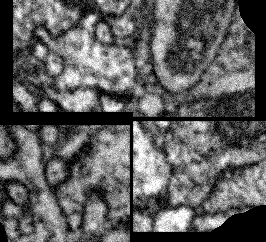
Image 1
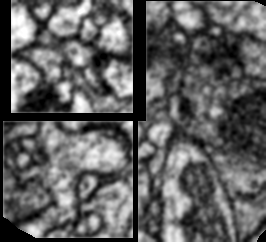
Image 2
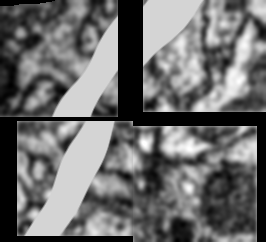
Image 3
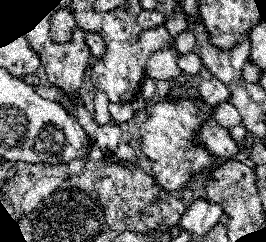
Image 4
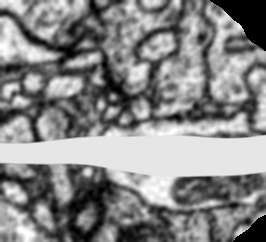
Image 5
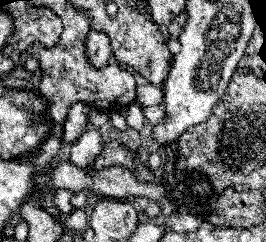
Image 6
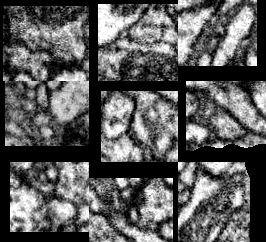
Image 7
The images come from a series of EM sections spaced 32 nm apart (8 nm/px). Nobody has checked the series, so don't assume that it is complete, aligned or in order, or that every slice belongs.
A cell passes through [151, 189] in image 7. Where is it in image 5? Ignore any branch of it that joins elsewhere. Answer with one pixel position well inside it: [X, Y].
[15, 137]

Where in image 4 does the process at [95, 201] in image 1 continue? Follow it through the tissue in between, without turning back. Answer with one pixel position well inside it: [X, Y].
[217, 140]

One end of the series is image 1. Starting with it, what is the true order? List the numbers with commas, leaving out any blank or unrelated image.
1, 4, 2, 3, 6, 5, 7

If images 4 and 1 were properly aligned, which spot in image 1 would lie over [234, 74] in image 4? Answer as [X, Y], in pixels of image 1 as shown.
[31, 179]

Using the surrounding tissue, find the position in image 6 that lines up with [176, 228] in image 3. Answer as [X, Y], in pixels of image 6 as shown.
[194, 184]

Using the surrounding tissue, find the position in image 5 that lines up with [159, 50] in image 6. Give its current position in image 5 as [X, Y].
[186, 99]

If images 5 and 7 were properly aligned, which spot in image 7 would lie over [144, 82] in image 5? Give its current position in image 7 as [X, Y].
[139, 150]

